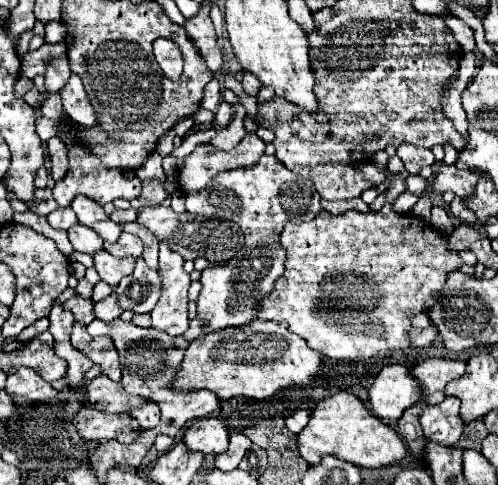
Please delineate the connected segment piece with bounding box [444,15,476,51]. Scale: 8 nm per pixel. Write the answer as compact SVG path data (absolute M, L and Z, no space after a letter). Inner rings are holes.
M446 15L444 21L448 23L448 27L452 27L454 35L456 35L456 41L462 45L464 51L476 51L476 41L474 41L474 31L462 21L462 19L456 19L454 15Z

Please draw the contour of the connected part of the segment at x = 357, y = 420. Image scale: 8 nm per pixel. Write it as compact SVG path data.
M340 391L332 397L324 397L316 403L310 413L310 423L296 435L298 453L308 465L320 463L322 455L332 455L342 461L354 463L366 469L380 469L394 461L400 461L406 455L404 441L396 431L384 425L378 417L374 417L364 403L348 391Z

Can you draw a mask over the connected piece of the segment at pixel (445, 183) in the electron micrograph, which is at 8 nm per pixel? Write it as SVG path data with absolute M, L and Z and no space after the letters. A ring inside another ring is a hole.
M440 165L440 171L434 175L430 191L432 193L444 193L444 191L454 191L462 199L472 199L476 183L482 175L472 173L472 171L460 171L456 165Z

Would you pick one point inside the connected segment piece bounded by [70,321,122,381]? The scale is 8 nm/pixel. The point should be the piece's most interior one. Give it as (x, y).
(100, 350)

